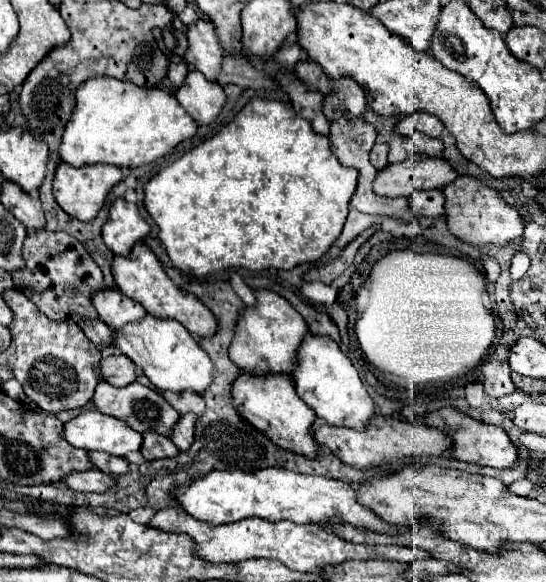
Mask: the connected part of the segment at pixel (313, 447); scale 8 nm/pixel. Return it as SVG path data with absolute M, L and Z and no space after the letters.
M240 372L232 382L230 396L238 414L242 414L242 418L246 418L258 430L262 430L270 440L274 440L274 444L290 452L314 458L314 454L318 452L318 444L314 442L312 436L312 424L316 420L316 414L310 410L310 406L306 406L298 398L290 376L286 374L256 376L250 372Z

